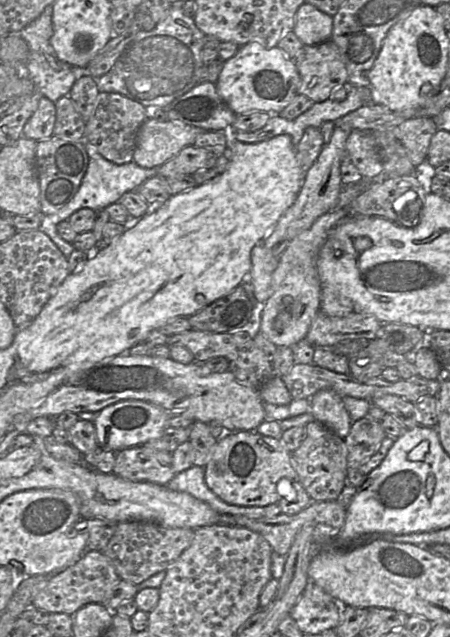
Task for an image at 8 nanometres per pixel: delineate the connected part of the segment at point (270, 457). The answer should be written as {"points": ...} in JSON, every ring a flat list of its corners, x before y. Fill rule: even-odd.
{"points":[[237,431,217,441,212,457,204,467,204,479,209,489,226,503,252,507,278,503,278,482,281,479,297,479,291,453,279,439,257,432]]}

